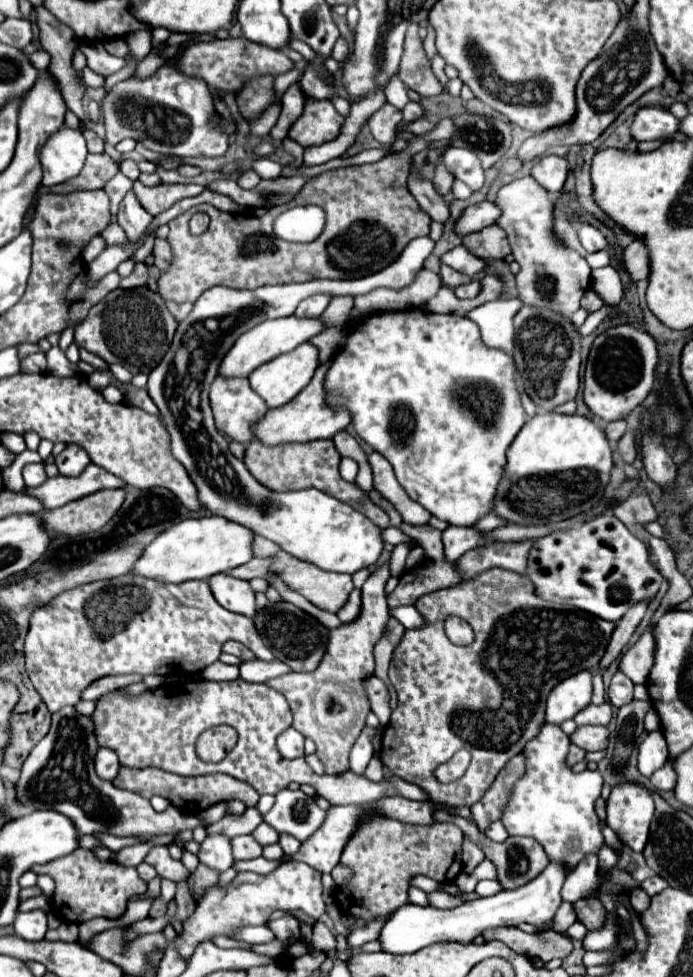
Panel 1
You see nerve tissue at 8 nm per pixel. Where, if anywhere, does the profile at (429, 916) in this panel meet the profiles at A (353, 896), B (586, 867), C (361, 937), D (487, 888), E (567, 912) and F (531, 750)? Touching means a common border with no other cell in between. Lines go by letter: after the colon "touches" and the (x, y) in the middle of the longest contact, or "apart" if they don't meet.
A: touches (399, 907)
B: touches (562, 886)
C: touches (383, 925)
D: touches (491, 895)
E: touches (557, 909)
F: touches (561, 864)

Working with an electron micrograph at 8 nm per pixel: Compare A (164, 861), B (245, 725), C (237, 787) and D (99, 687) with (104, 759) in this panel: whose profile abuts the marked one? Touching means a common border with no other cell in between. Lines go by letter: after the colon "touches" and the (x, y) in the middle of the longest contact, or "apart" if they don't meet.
A: apart
B: touches (114, 751)
C: touches (117, 772)
D: apart

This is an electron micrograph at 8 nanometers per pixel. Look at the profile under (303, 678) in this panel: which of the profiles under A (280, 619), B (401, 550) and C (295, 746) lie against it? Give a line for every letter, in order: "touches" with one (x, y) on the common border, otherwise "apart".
A: touches (320, 660)
B: touches (389, 568)
C: touches (298, 731)

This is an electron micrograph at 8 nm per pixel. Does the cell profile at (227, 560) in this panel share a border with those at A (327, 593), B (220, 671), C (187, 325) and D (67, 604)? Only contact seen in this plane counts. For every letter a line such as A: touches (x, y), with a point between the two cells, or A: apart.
A: touches (240, 565)
B: apart
C: touches (234, 521)
D: touches (165, 583)

